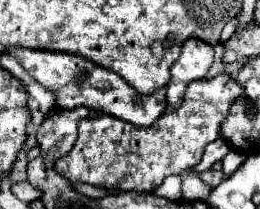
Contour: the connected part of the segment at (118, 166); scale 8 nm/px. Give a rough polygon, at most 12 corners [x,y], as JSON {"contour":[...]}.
{"contour":[[188,84],[152,128],[78,126],[54,168],[70,182],[154,192],[190,170],[242,88]]}

